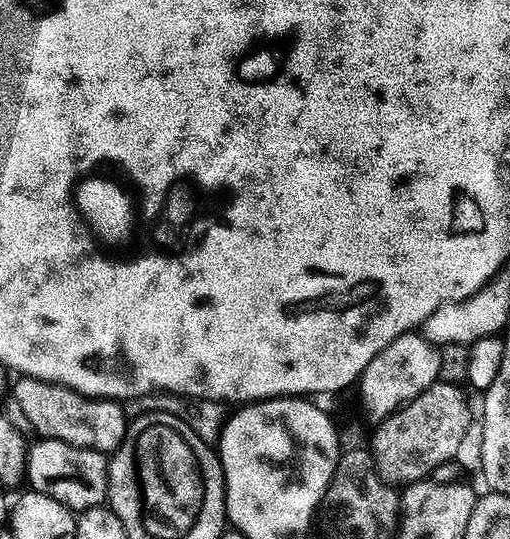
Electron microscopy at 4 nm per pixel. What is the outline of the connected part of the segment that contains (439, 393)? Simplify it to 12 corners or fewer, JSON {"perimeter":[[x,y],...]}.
{"perimeter":[[436,382],[374,425],[385,483],[426,480],[471,428],[464,389]]}

